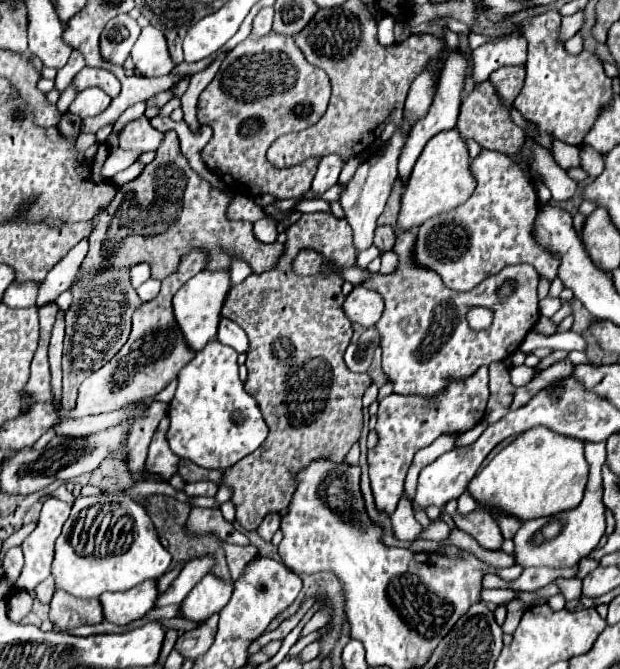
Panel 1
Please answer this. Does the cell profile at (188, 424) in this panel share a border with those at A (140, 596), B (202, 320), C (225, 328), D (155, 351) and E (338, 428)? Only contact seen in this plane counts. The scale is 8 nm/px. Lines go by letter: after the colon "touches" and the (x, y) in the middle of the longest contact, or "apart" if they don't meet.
A: apart
B: touches (206, 345)
C: touches (227, 344)
D: touches (184, 366)
E: touches (253, 450)

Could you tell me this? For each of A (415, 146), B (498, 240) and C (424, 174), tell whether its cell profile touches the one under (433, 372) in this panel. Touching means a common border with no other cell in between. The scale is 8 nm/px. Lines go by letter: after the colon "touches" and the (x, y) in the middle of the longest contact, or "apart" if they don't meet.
A: apart
B: touches (478, 283)
C: touches (406, 230)

